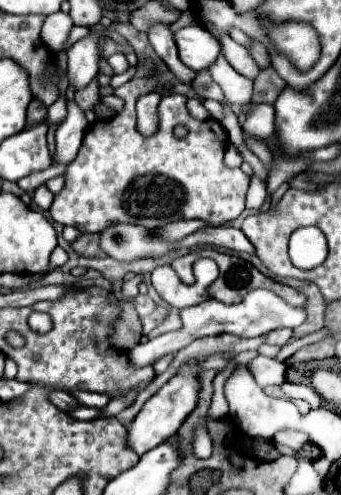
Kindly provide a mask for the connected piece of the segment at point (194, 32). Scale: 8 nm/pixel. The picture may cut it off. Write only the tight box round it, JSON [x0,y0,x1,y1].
[175,25,219,71]

